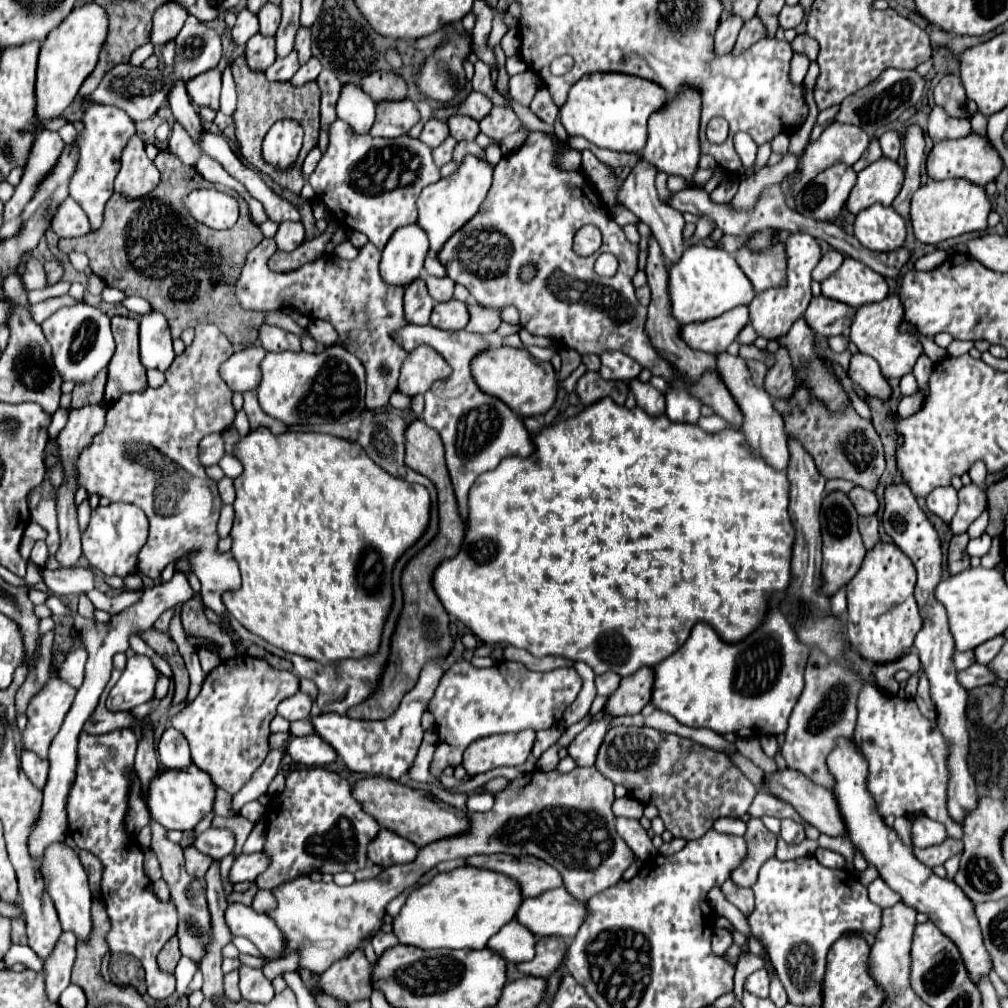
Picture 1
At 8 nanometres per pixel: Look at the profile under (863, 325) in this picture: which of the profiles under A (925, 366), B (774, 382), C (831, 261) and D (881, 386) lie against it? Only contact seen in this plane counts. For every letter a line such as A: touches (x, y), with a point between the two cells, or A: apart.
A: touches (915, 362)
B: apart
C: apart
D: touches (875, 361)

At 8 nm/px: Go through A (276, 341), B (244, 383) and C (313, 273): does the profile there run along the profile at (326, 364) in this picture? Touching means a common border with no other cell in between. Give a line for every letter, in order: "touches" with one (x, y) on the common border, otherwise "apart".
A: touches (285, 350)
B: touches (260, 371)
C: touches (363, 367)

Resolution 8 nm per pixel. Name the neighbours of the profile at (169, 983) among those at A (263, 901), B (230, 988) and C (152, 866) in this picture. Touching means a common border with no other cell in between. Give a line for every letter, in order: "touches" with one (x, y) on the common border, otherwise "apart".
A: apart
B: apart
C: touches (144, 869)

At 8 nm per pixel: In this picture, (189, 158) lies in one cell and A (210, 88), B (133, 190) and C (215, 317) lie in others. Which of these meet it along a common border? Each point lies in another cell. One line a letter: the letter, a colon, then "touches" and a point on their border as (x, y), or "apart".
A: apart
B: apart
C: touches (177, 156)

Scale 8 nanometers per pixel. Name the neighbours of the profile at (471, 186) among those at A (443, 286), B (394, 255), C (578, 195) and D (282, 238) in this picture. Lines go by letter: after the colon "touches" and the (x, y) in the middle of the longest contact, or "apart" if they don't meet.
A: apart
B: touches (426, 234)
C: touches (474, 215)
D: apart

